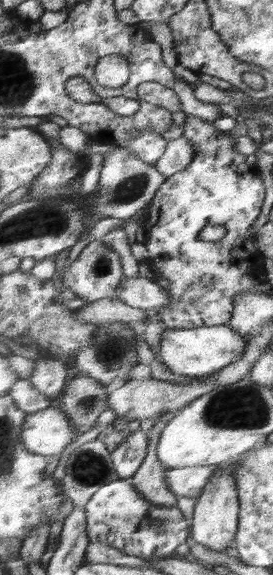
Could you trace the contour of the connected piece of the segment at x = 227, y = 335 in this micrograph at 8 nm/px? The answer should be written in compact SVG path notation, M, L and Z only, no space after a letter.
M230 325L193 329L171 328L166 331L162 339L161 363L164 363L173 373L196 378L208 377L225 369L241 359L251 345L251 339L247 339L245 335L240 331L235 331L235 328Z

